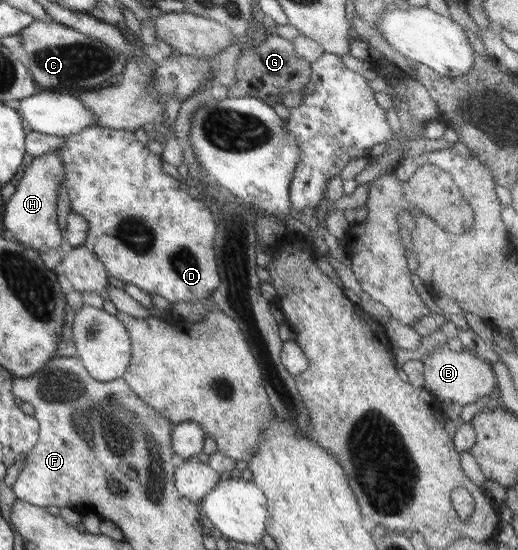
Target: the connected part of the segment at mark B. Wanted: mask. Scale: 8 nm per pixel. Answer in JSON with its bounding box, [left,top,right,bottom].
[422,346,496,406]

